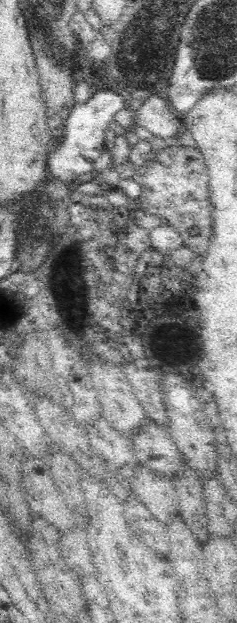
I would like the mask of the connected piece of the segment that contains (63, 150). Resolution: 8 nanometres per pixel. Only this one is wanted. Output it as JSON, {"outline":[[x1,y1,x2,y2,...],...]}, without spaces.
{"outline":[[102,90,94,94,86,103,77,103,72,107,70,115,64,121,64,137,60,140,56,149,48,153,47,167,50,178,56,178,60,182,73,182,76,178,90,177,94,173,94,162,105,151,104,135,114,115,127,104,122,95,111,90]]}

